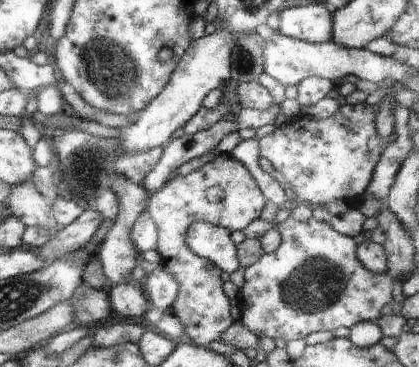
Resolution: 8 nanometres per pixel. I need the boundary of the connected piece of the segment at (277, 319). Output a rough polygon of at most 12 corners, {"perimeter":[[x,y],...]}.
{"perimeter":[[292,216],[246,268],[258,339],[380,319],[392,279],[354,238]]}

